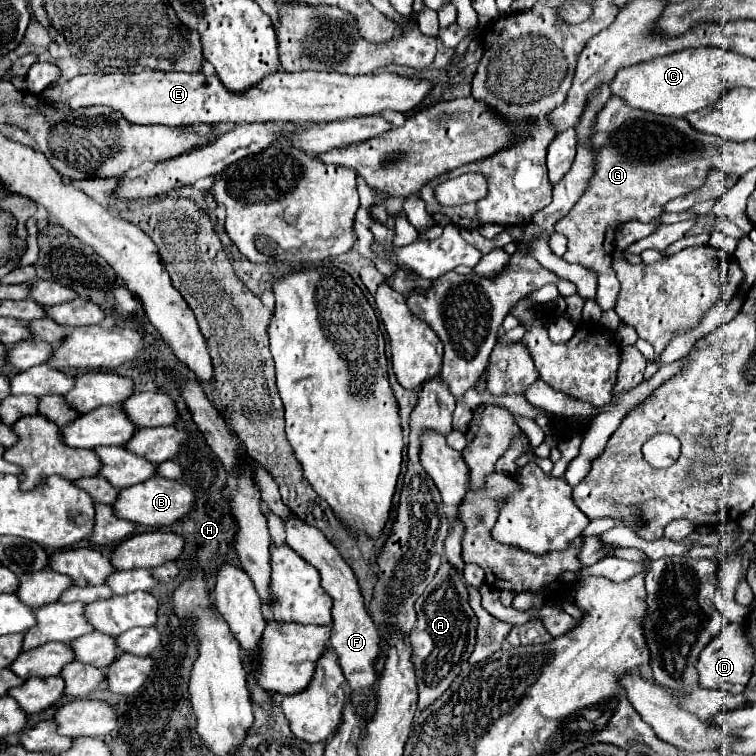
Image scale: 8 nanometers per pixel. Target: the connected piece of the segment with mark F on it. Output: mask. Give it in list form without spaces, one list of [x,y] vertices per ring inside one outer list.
[[[289,517],[283,521],[285,523],[285,543],[295,551],[301,553],[301,557],[311,563],[319,575],[321,575],[321,587],[333,597],[333,629],[331,629],[331,647],[335,649],[337,657],[339,657],[339,665],[343,669],[345,679],[351,685],[351,701],[357,707],[365,705],[365,715],[367,719],[371,717],[371,711],[375,705],[375,659],[381,653],[381,645],[379,645],[379,633],[377,633],[377,625],[373,623],[371,615],[365,611],[363,605],[363,597],[359,593],[359,585],[357,585],[357,577],[355,573],[349,569],[349,565],[343,561],[343,557],[337,553],[337,549],[325,539],[325,535],[301,521],[299,517]]]

